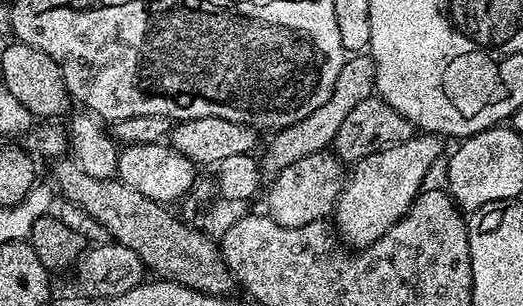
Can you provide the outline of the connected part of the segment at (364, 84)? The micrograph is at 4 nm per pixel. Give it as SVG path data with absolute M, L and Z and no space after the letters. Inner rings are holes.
M355 53L344 58L341 73L337 73L337 82L333 84L333 93L329 93L329 101L321 105L321 109L313 109L309 117L301 117L293 125L283 127L270 136L271 144L267 152L261 155L261 175L264 180L270 181L281 173L293 161L301 161L301 157L309 157L309 153L326 151L334 144L337 129L341 129L341 121L361 101L372 98L375 91L375 61L367 53Z

